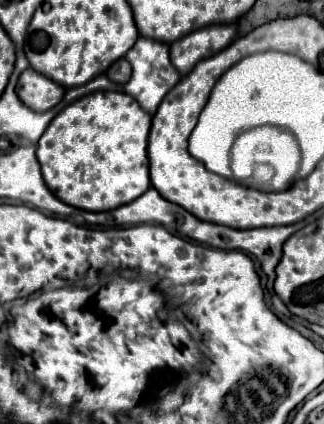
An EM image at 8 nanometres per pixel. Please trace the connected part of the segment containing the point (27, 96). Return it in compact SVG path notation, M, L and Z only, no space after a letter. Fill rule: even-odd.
M26 68L18 78L16 94L28 108L36 112L46 112L62 100L64 88L54 80L48 80L46 76L42 76L40 72Z

